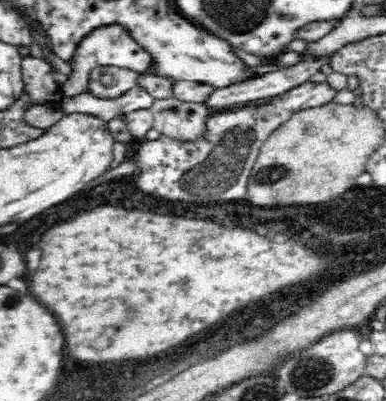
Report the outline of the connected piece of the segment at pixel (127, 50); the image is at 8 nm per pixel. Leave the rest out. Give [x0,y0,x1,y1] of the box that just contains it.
[60,25,152,95]

